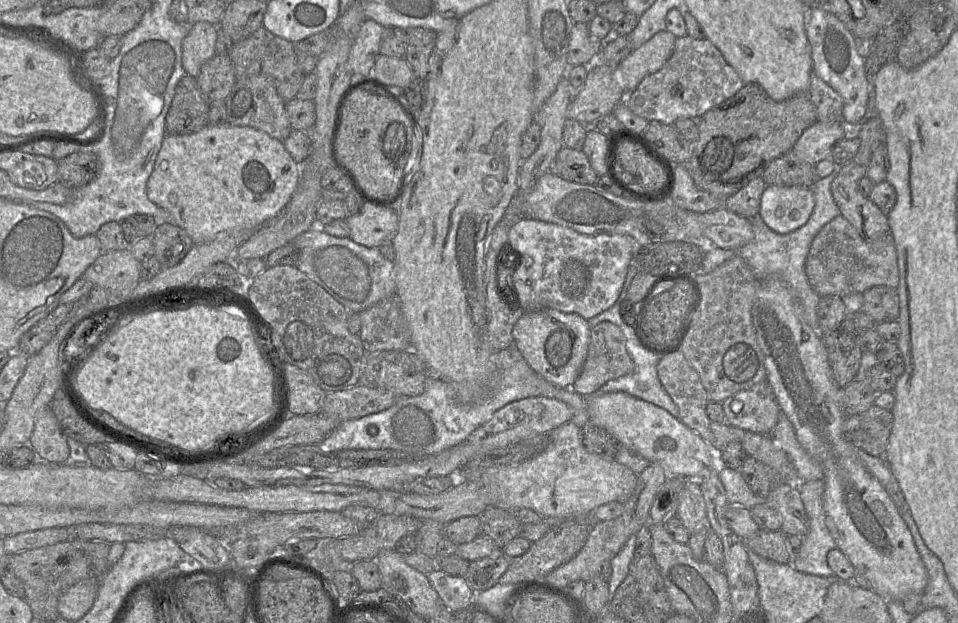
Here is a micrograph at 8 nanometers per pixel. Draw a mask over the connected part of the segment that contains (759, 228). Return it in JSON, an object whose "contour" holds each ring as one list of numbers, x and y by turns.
{"contour":[[838,166,829,176,817,179,811,186,815,197,815,206,809,220,797,230,788,234,777,234,771,230,758,216,751,219,754,232,753,239,746,245,738,248,736,254,741,256,752,269,758,280,775,276,783,280,794,293,808,325,818,331,816,307,820,296,812,289,805,272,805,262,811,243,820,230,835,217,840,210,835,203,831,183,842,166]]}

